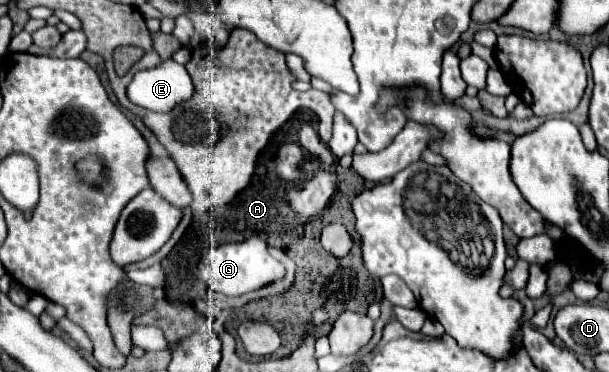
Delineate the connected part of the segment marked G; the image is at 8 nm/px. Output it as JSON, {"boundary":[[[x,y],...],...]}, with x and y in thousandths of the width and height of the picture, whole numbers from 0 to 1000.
{"boundary":[[[409,640],[399,651],[379,651],[366,656],[353,672],[346,672],[333,699],[330,699],[330,753],[333,763],[350,780],[363,785],[373,796],[396,796],[406,785],[415,785],[422,774],[432,774],[435,763],[465,747],[468,720],[461,704],[455,704],[442,677],[438,677],[438,651],[429,640]]]}

